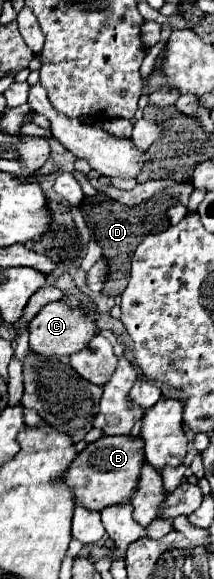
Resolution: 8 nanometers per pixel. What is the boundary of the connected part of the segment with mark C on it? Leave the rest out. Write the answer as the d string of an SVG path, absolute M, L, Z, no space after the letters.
M62 301L46 305L32 321L30 321L30 347L40 355L74 355L90 343L90 339L98 335L98 327L94 321L94 313L86 313L80 307L70 307Z

